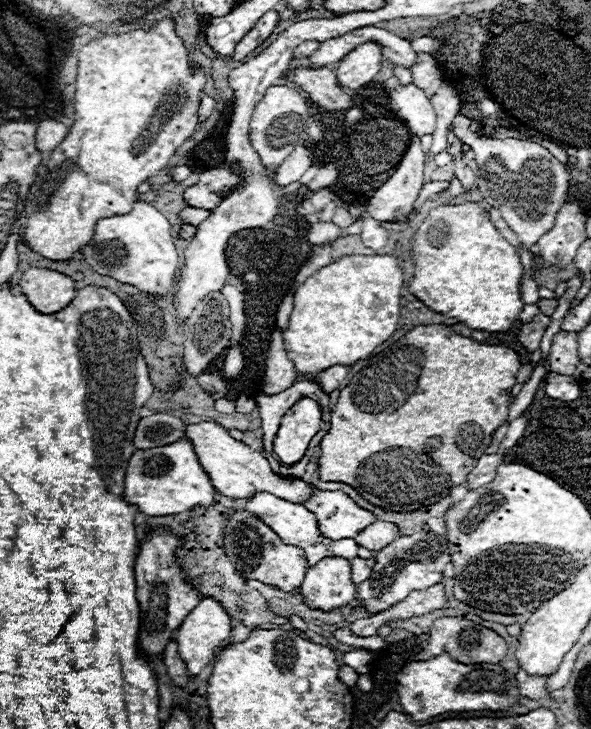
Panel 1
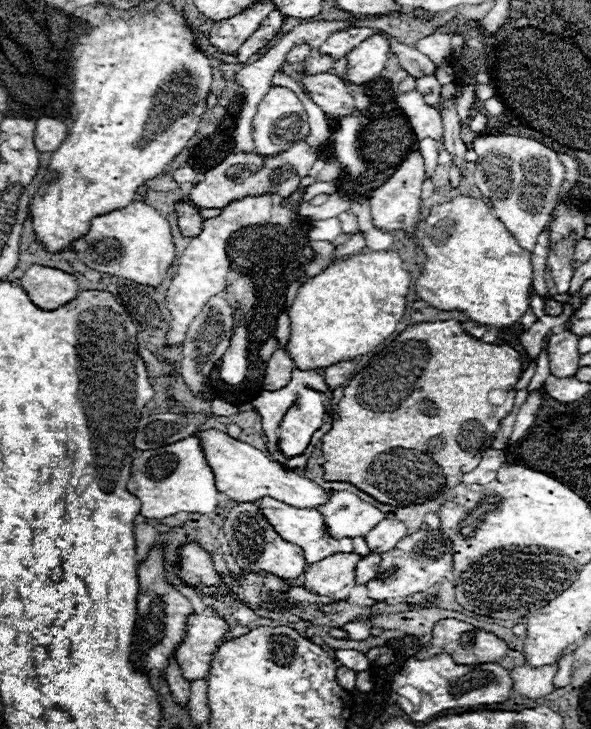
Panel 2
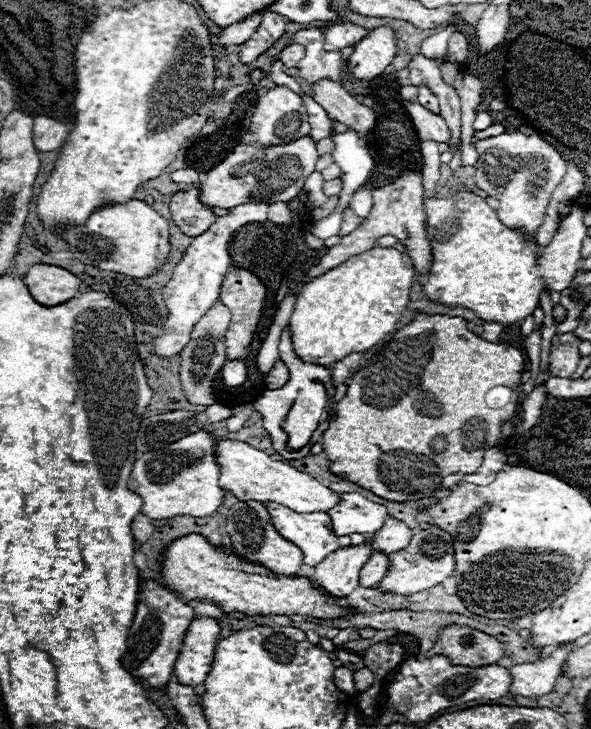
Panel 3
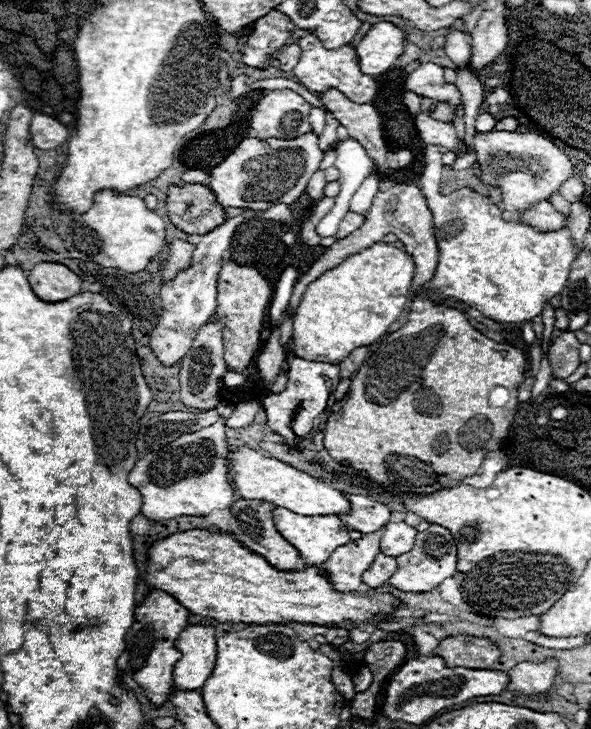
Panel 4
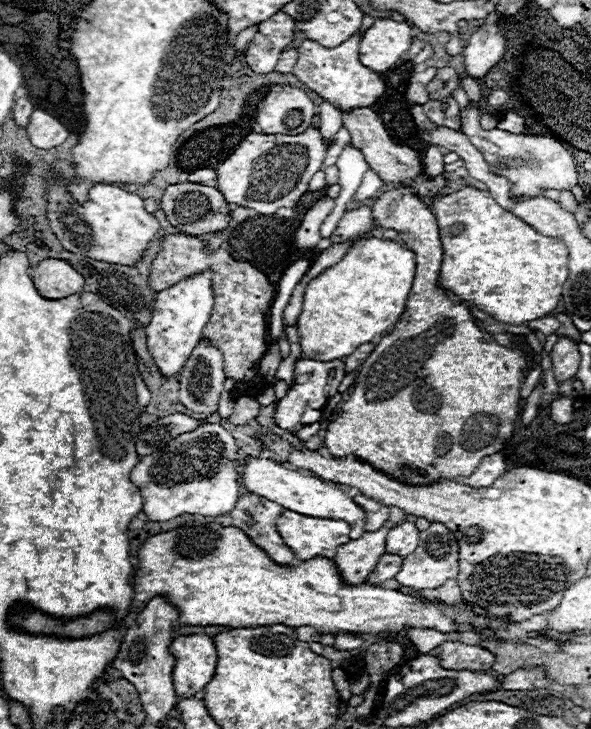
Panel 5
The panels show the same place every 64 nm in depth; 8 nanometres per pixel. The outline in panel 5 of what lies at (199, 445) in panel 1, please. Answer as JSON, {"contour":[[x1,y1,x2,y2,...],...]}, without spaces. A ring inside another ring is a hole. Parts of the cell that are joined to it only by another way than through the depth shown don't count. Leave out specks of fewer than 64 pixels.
{"contour":[[250,458,250,460,246,460,246,464,242,468,242,484,244,484,244,490,264,496,264,498,284,506,286,510,294,510,294,512,300,512,306,516,324,516,324,518,348,522,351,528,349,535,351,539,358,539,364,534,364,520,366,520,364,510,354,502,354,498,350,498,344,490,336,488,330,482,322,482,320,478,314,478,300,470,290,470,288,466,276,464,274,460]]}

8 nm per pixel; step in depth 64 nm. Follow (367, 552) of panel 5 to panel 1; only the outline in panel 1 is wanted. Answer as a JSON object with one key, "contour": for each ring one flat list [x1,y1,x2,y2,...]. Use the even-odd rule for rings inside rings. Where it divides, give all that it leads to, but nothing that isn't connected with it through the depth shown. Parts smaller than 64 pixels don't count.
{"contour":[[320,560,320,564,308,568,300,588,310,608,334,610,348,604,356,590,350,576,350,560]]}

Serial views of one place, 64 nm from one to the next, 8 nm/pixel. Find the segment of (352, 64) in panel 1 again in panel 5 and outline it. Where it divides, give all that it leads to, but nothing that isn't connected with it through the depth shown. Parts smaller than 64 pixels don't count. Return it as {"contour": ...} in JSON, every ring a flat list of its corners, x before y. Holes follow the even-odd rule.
{"contour":[[392,18,376,20,360,42,360,62,374,72,392,68,412,44,412,24]]}

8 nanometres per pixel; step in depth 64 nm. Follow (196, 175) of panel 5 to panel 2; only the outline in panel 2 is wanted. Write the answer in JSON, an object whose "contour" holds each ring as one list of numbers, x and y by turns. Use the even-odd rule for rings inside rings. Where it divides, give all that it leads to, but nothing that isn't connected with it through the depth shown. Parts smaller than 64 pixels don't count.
{"contour":[[178,168,172,172,172,178,182,184,182,182,194,182,196,180,196,172,192,168]]}

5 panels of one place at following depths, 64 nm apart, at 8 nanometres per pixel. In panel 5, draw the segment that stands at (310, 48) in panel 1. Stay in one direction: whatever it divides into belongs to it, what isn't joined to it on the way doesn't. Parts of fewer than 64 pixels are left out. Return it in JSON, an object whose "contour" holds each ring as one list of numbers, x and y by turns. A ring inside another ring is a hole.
{"contour":[[286,50,286,52,282,52,282,54,280,54,280,60,278,60,276,68,274,68,274,72,290,74,292,68,294,68,294,64,296,64,296,60,298,60,298,52,296,52,296,50]]}

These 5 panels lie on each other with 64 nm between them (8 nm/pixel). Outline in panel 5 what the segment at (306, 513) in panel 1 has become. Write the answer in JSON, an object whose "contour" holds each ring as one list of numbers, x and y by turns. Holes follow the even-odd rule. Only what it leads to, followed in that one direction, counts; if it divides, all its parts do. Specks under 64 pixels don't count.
{"contour":[[286,510,276,526,284,544,292,548,298,560,310,560,314,556,334,558,338,546,350,542,350,526,342,520,312,518]]}

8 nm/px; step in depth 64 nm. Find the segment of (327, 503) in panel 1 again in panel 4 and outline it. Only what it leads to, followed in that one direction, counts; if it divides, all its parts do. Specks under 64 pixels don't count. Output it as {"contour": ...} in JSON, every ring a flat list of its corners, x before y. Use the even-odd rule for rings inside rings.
{"contour":[[352,494,352,496,348,496,348,500,352,504,352,514,340,516,342,524,348,530,358,530,362,534,370,534,370,532,384,528,384,524,390,520,390,510,386,504,380,504,362,494]]}

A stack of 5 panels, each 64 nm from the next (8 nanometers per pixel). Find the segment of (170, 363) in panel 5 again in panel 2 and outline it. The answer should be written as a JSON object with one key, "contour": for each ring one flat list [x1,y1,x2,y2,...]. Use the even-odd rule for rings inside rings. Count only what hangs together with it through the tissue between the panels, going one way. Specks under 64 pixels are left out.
{"contour":[[256,196,256,198,244,198,238,202,232,202,222,208,220,216,206,220,204,230,190,240,182,258,178,260,176,274,172,276,170,288,166,292,166,304,168,304,168,310,172,312,172,328,168,330,168,336,166,336,168,346,182,344,190,322,202,312,204,304,226,288,226,276,230,272,230,260,226,254,228,238,244,226,268,224,270,210,272,210,272,196]]}

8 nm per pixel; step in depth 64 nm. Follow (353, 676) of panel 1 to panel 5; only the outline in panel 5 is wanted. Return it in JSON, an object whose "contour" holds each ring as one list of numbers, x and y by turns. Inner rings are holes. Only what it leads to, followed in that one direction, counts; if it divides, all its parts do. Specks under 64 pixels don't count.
{"contour":[[336,668,336,670,332,672,332,678,334,678,334,686,336,686,340,698,342,698,342,700,350,700,350,698,352,698,352,692,350,692,350,682,348,682,348,676,344,674,344,670]]}

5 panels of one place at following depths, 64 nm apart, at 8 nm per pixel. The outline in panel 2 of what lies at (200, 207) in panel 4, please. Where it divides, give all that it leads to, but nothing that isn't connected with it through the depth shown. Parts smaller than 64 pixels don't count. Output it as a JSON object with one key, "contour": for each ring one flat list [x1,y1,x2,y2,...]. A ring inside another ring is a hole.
{"contour":[[190,198,176,204,176,214,178,214,178,226,180,226,182,236,194,238,202,232,204,218,200,216,200,208,196,204,192,204]]}

